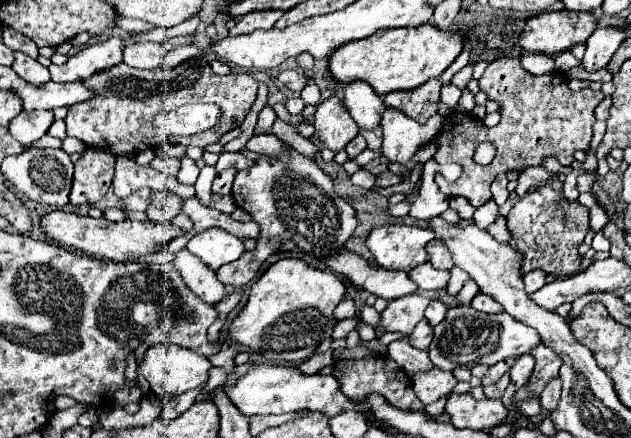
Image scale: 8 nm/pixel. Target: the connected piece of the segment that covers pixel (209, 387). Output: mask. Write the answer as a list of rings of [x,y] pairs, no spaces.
[[[212,367],[209,371],[208,381],[202,392],[207,393],[213,391],[218,386],[223,385],[224,382],[227,380],[227,377],[228,375],[224,370],[218,370],[218,368]]]

